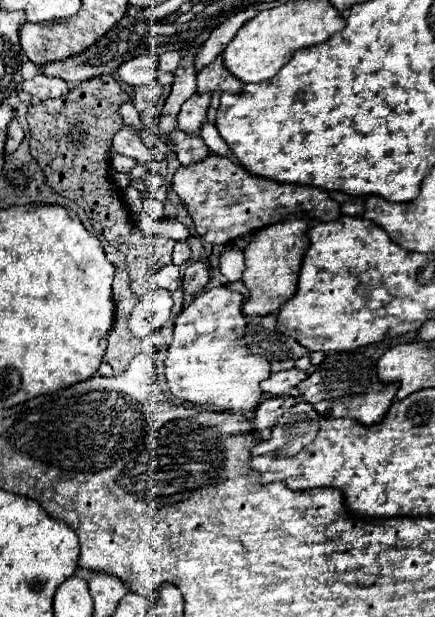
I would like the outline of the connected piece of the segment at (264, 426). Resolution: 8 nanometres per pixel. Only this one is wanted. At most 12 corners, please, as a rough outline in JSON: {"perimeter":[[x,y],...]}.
{"perimeter":[[267,398],[255,410],[255,430],[261,440],[271,438],[279,416],[297,400]]}

